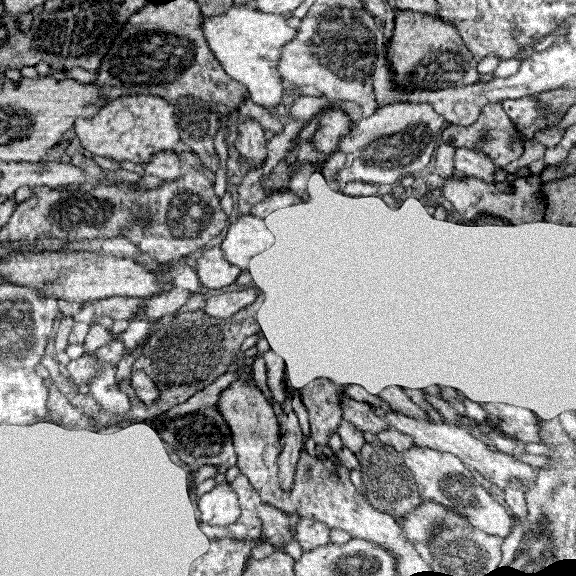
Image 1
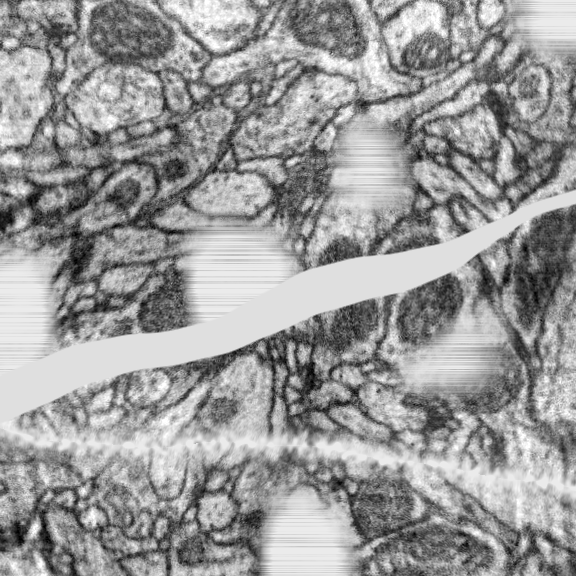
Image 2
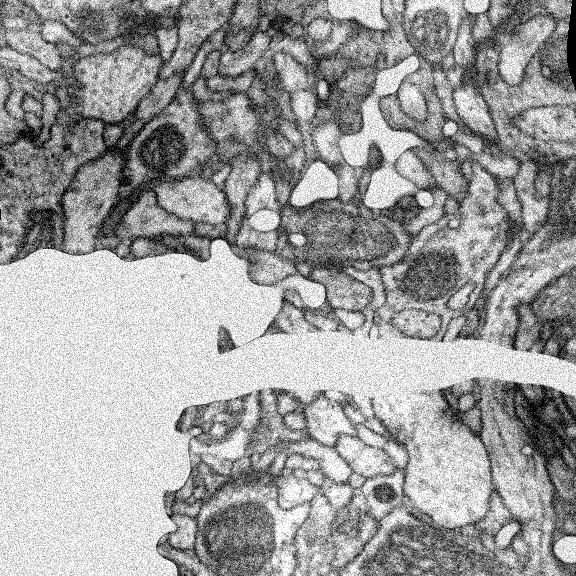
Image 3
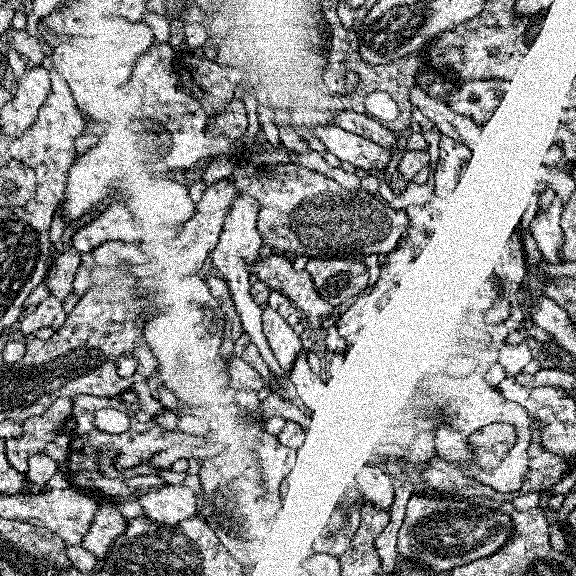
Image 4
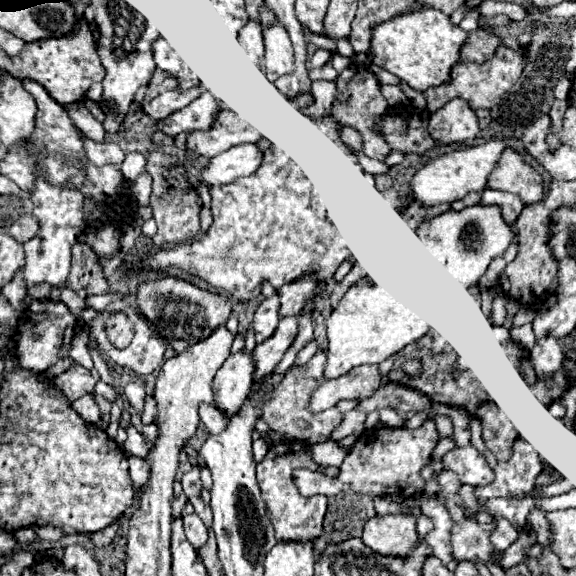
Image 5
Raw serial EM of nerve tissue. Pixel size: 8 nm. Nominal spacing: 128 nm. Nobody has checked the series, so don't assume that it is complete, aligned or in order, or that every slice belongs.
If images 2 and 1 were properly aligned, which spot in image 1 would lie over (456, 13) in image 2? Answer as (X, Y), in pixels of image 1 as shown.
(476, 26)

